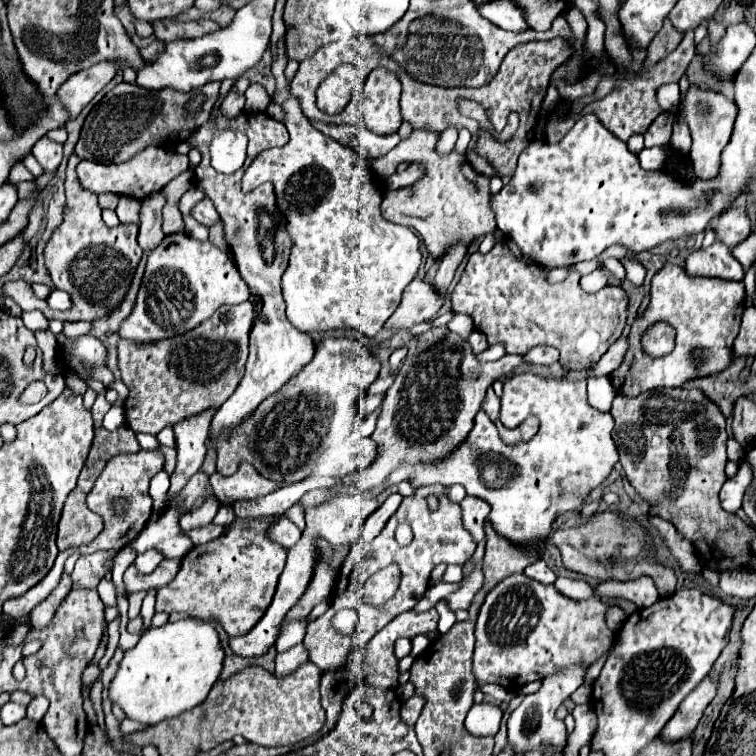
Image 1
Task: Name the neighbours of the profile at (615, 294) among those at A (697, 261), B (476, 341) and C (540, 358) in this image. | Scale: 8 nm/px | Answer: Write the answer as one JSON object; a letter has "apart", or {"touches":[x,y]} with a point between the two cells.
{"A":"apart","B":{"touches":[485,336]},"C":{"touches":[545,345]}}

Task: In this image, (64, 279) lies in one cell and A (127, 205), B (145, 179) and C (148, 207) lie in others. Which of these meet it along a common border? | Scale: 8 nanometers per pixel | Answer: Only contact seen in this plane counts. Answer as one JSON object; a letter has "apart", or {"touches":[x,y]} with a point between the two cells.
{"A":{"touches":[128,223]},"B":{"touches":[81,184]},"C":{"touches":[136,238]}}

